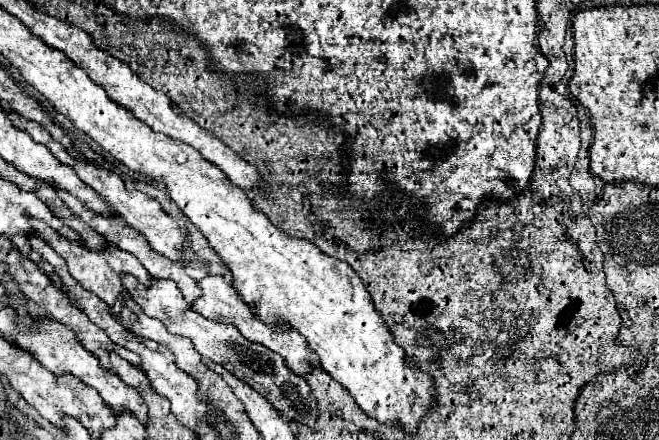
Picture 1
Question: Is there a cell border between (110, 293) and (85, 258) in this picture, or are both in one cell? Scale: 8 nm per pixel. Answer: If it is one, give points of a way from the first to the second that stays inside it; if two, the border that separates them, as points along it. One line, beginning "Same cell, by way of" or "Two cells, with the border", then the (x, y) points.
Same cell, by way of (101, 277)

